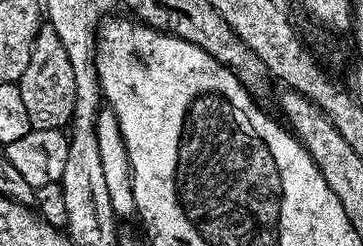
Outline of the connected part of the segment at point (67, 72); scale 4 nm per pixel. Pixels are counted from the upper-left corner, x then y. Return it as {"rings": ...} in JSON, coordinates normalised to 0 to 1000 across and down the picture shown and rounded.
{"rings":[[[140,110],[116,114],[94,159],[83,256],[50,341],[91,524],[174,528],[196,496],[207,427],[204,293],[171,163]]]}

